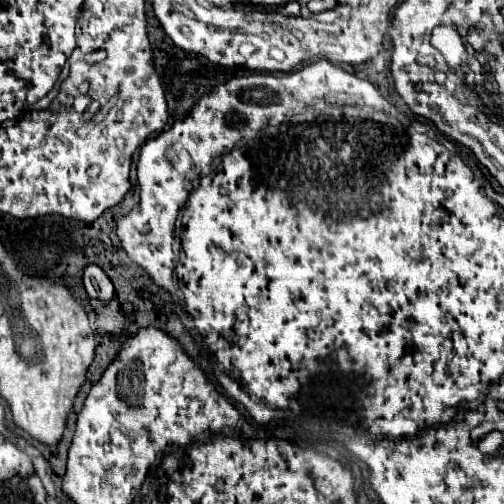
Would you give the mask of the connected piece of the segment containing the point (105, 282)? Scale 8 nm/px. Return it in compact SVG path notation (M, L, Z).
M90 265L84 271L84 287L86 287L86 293L88 293L90 299L100 299L102 303L108 303L114 297L114 285L112 285L112 281L96 265Z

